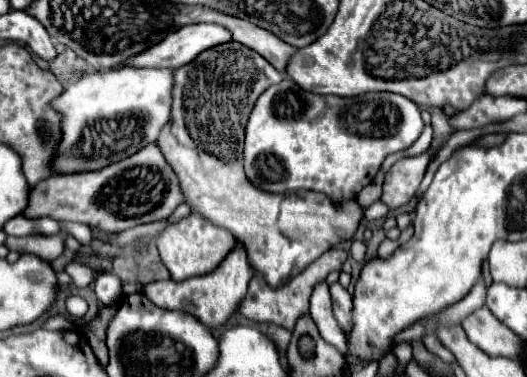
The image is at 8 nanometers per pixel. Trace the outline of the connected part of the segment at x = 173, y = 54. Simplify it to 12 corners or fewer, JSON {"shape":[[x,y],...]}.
{"shape":[[185,25],[125,65],[179,69],[233,37],[221,25]]}

